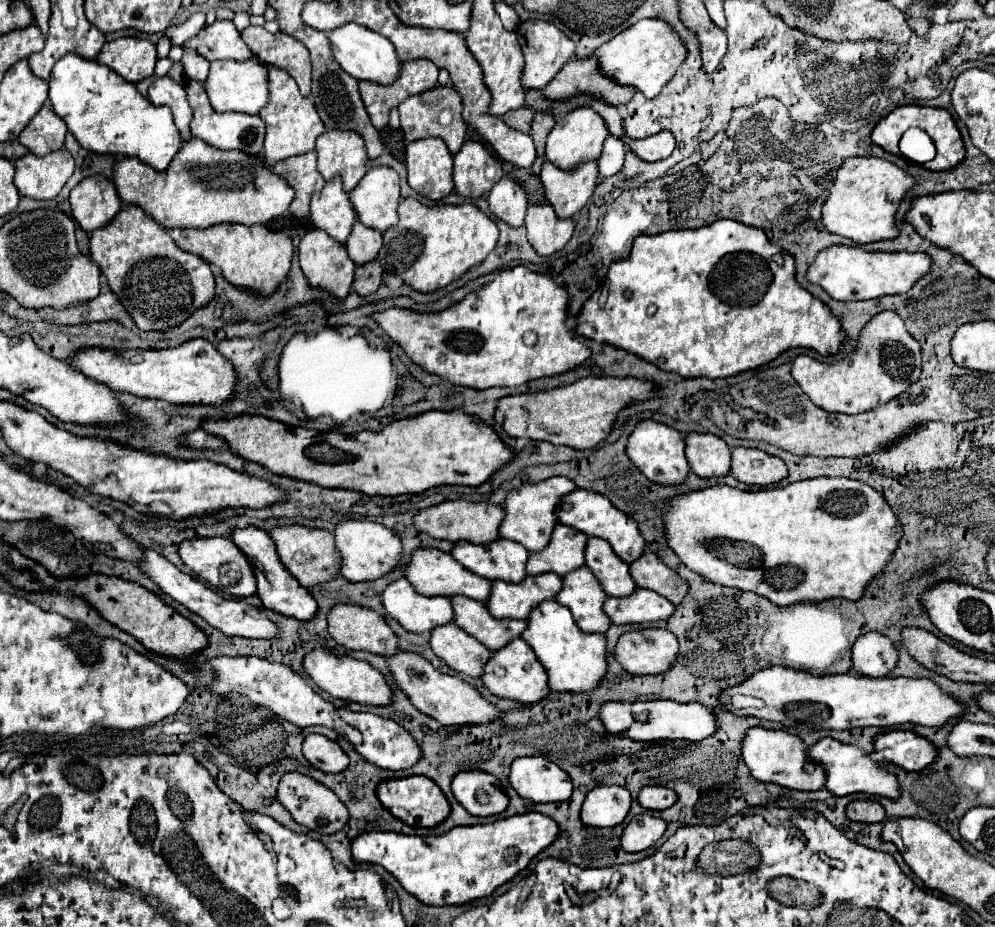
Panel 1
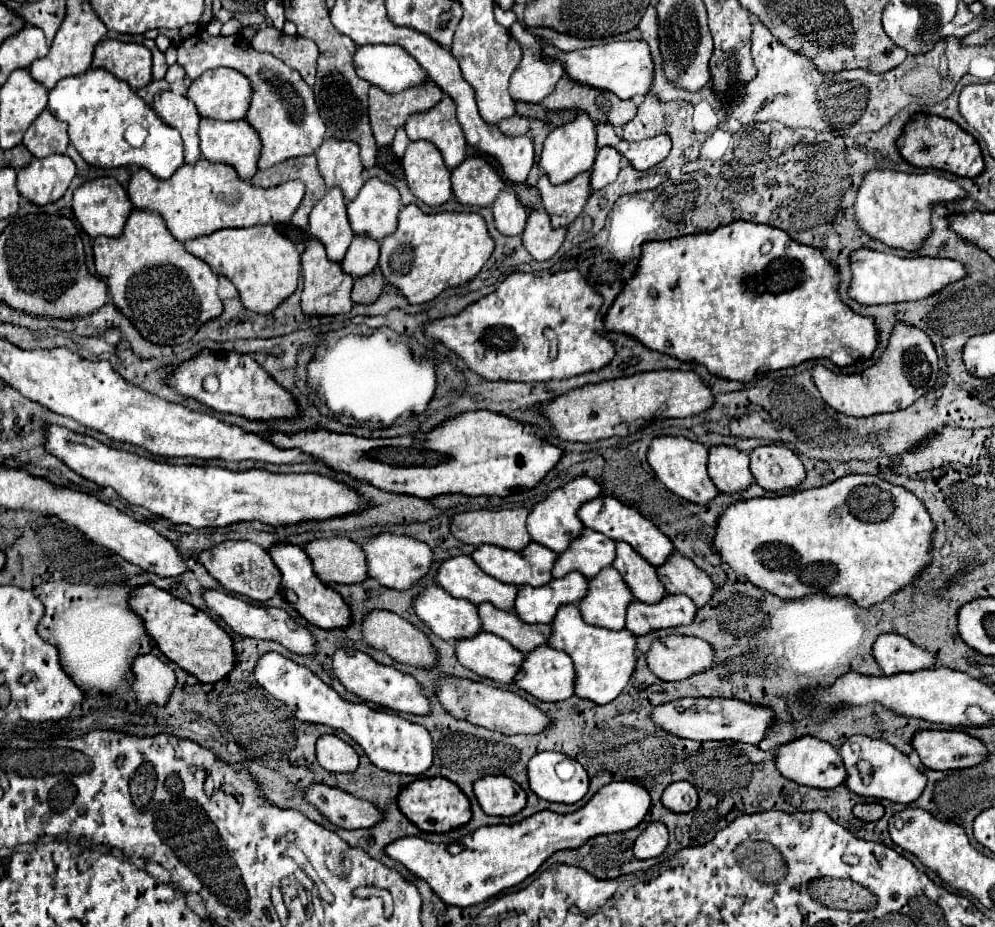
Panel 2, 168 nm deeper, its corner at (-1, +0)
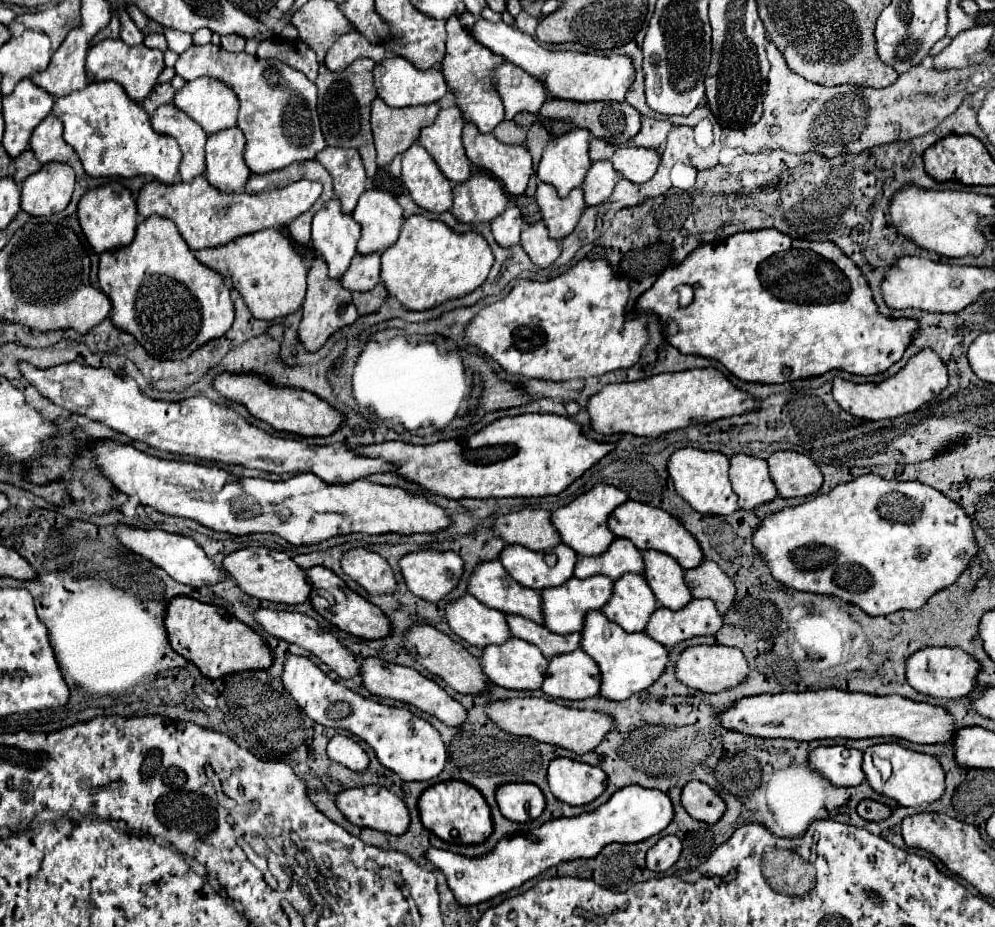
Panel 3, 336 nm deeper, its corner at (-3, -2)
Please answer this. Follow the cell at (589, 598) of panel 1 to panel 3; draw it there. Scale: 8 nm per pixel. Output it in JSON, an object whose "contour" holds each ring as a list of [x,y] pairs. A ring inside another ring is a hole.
{"contour":[[[630,572],[614,580],[612,596],[600,610],[608,620],[618,622],[618,626],[626,632],[642,632],[648,616],[654,608],[658,608],[650,586],[646,586],[646,580],[640,576],[642,574]]]}

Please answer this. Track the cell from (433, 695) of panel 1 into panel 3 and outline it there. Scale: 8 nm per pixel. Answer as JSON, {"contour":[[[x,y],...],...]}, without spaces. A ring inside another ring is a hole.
{"contour":[[[506,698],[506,700],[494,700],[484,706],[484,712],[490,722],[494,722],[500,730],[516,736],[528,736],[538,742],[556,744],[568,750],[574,750],[578,754],[594,750],[598,742],[612,730],[612,718],[600,712],[590,710],[576,710],[566,708],[562,704],[544,700],[544,698]]]}

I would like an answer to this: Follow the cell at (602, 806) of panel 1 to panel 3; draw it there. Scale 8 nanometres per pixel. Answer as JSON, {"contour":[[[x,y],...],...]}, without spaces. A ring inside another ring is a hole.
{"contour":[[[624,786],[616,790],[610,796],[610,800],[604,802],[594,812],[584,812],[572,818],[554,818],[526,834],[508,834],[488,854],[470,858],[448,850],[430,848],[424,856],[428,862],[432,862],[434,868],[442,870],[448,888],[454,892],[456,902],[462,906],[470,906],[490,900],[512,888],[518,888],[526,880],[542,874],[544,870],[556,866],[558,862],[576,858],[594,858],[610,842],[620,842],[620,844],[642,842],[662,832],[670,824],[672,814],[674,814],[672,802],[664,792],[642,786]]]}

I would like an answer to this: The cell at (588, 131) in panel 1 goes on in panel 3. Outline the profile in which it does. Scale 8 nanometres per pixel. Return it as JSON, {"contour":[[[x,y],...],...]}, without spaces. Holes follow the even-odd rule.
{"contour":[[[574,128],[548,142],[536,174],[542,182],[552,184],[558,196],[566,196],[572,188],[582,186],[592,164],[588,156],[590,138],[588,130]]]}

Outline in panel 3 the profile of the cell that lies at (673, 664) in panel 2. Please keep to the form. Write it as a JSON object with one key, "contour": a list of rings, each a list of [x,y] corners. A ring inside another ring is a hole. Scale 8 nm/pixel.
{"contour":[[[690,646],[680,652],[676,660],[676,678],[696,690],[702,692],[718,692],[726,690],[730,686],[736,686],[746,678],[748,666],[744,660],[744,654],[738,648],[728,648],[728,646]]]}

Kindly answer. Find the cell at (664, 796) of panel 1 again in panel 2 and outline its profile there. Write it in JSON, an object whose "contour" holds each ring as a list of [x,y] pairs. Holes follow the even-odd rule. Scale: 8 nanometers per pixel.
{"contour":[[[674,782],[664,790],[662,804],[672,812],[692,812],[698,804],[698,792],[690,782]]]}

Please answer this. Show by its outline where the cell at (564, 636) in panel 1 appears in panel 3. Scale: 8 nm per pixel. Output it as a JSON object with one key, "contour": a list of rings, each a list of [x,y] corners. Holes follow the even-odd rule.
{"contour":[[[590,610],[584,618],[584,626],[580,632],[580,650],[590,654],[590,658],[600,668],[602,682],[598,694],[614,702],[626,700],[632,694],[654,684],[668,662],[668,650],[662,644],[648,638],[644,632],[624,632],[618,624],[606,620],[602,612],[596,610]]]}

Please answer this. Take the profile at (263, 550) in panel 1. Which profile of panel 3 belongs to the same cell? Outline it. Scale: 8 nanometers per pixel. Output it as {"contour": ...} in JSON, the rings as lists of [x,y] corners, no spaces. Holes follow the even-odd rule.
{"contour":[[[312,566],[312,568],[306,570],[306,580],[308,580],[308,584],[314,588],[314,590],[310,592],[310,600],[308,600],[308,602],[310,602],[310,606],[312,606],[324,620],[328,620],[330,624],[338,626],[342,632],[348,632],[348,634],[358,636],[358,638],[374,640],[374,638],[384,638],[384,636],[388,636],[388,630],[390,630],[388,618],[386,618],[374,604],[370,604],[368,600],[364,600],[360,594],[352,592],[332,570],[322,568],[322,566]],[[322,590],[330,592],[336,602],[330,604],[330,602],[322,596]]]}

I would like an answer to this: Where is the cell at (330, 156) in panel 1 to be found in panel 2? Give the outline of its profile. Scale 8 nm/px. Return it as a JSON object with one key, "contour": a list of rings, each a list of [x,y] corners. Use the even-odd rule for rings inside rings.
{"contour":[[[326,138],[316,150],[320,174],[328,188],[338,186],[346,200],[354,200],[366,182],[364,166],[358,156],[360,148],[354,142]]]}

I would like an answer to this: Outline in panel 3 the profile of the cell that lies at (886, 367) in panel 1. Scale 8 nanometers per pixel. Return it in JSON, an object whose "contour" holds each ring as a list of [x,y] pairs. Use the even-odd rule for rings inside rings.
{"contour":[[[922,348],[908,360],[908,364],[898,374],[878,384],[854,384],[842,378],[834,378],[832,396],[842,410],[850,412],[856,418],[884,420],[884,418],[896,418],[900,414],[918,410],[922,404],[936,398],[946,388],[946,384],[948,384],[948,372],[944,362],[932,348]]]}

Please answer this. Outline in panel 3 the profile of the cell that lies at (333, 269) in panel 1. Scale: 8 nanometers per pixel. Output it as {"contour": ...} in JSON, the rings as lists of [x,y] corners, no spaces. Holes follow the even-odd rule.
{"contour":[[[314,258],[310,270],[308,270],[308,292],[302,304],[302,322],[300,322],[300,340],[308,350],[318,350],[332,332],[336,332],[342,326],[352,324],[358,318],[358,312],[352,304],[350,290],[342,288],[340,280],[332,280],[328,276],[328,266],[322,258]]]}

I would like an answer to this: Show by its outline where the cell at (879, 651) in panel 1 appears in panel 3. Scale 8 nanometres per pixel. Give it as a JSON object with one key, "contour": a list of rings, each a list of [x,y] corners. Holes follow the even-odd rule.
{"contour":[[[922,648],[906,658],[906,682],[932,698],[962,698],[976,686],[978,662],[958,648]]]}

